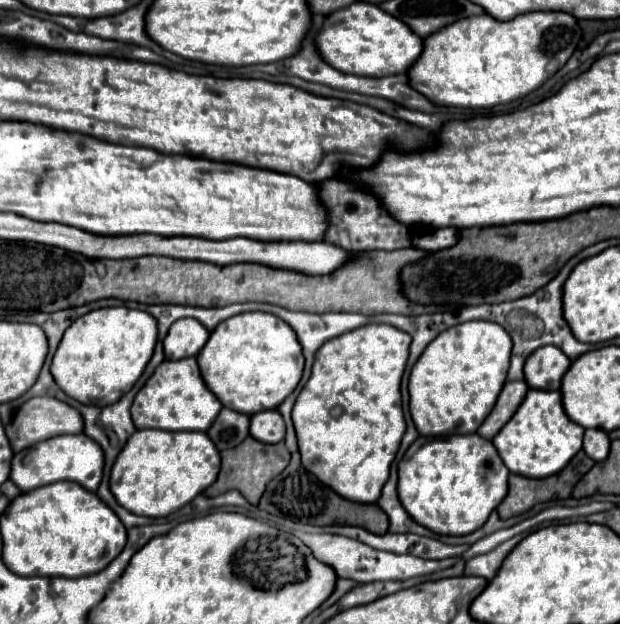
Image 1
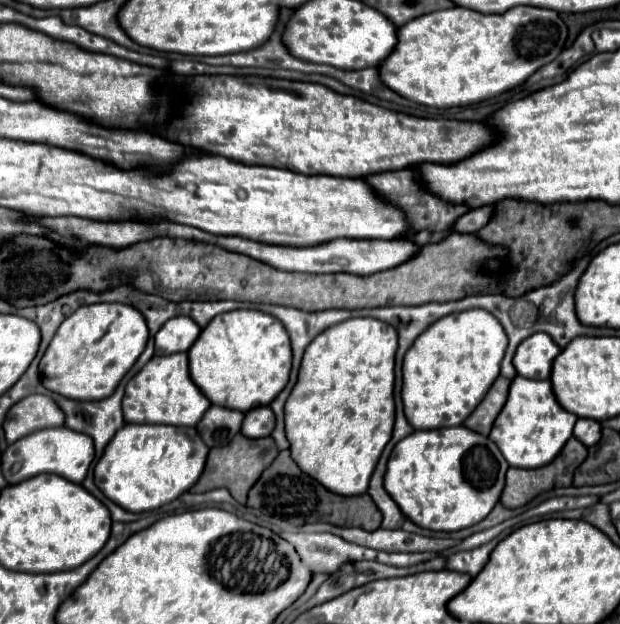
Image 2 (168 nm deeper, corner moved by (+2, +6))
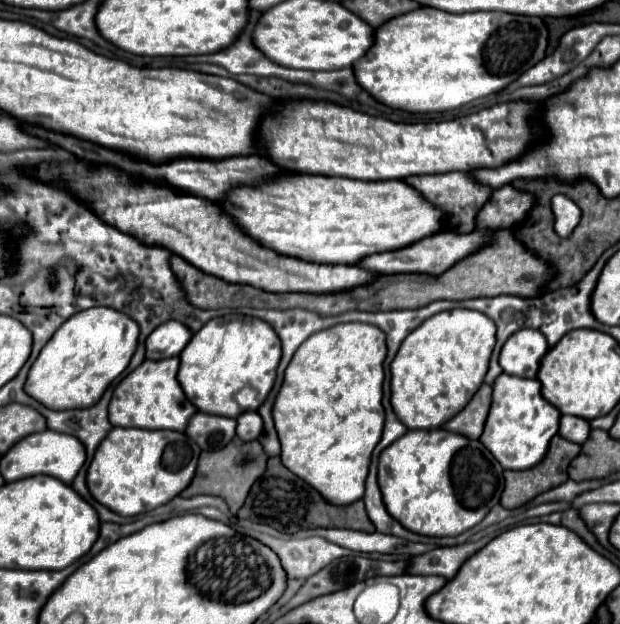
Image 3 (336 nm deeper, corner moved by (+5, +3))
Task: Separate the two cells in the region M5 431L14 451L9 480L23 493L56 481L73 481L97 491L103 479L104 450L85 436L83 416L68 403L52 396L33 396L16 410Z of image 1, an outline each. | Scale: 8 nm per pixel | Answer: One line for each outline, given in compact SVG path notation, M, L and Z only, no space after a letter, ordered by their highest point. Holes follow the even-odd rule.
M33 396L16 410L13 419L5 426L5 431L14 454L17 454L40 441L46 441L52 437L83 433L84 420L77 409L70 407L68 403L64 403L56 397Z
M85 433L65 434L49 438L14 454L9 480L23 493L34 491L56 481L73 481L81 487L96 492L103 479L105 454L103 448Z

